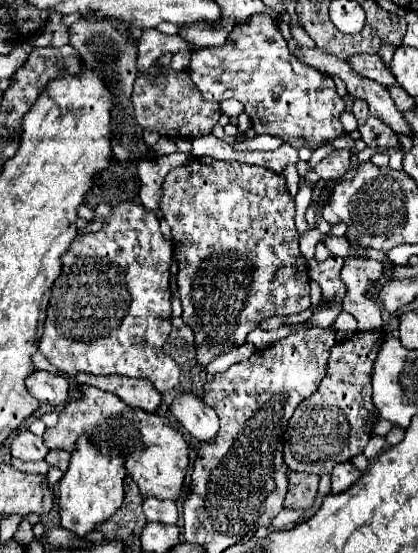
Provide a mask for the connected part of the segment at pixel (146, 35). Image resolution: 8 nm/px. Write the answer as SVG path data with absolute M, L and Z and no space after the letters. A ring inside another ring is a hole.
M146 29L142 31L138 39L138 59L136 59L136 69L140 73L148 71L156 59L162 53L178 53L188 49L188 43L180 35L164 35L158 29Z

